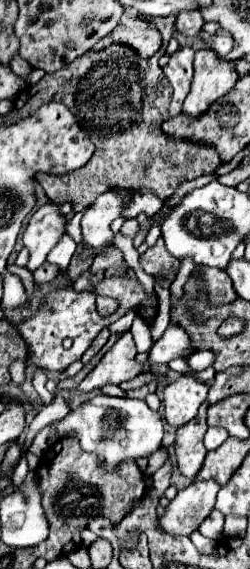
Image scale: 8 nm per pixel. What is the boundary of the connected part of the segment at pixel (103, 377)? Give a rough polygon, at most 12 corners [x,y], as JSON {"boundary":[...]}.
{"boundary":[[124,333],[78,385],[82,393],[122,383],[144,369]]}

